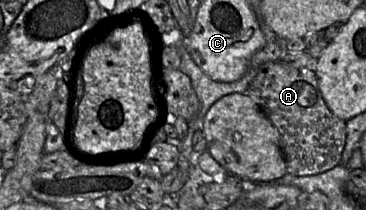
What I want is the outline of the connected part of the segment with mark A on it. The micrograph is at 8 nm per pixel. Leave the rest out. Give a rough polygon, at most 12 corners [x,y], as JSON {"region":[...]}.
{"region":[[261,66],[245,94],[281,137],[287,172],[341,163],[346,122],[315,72]]}

